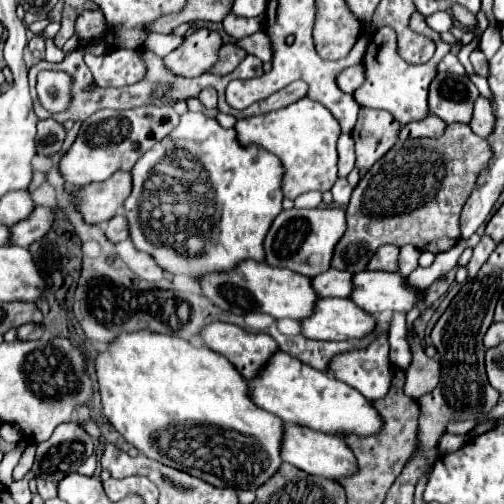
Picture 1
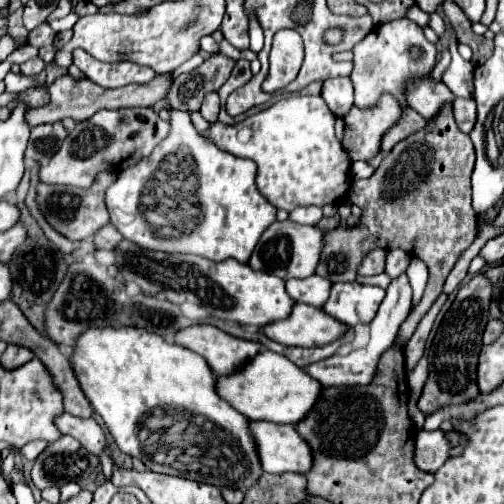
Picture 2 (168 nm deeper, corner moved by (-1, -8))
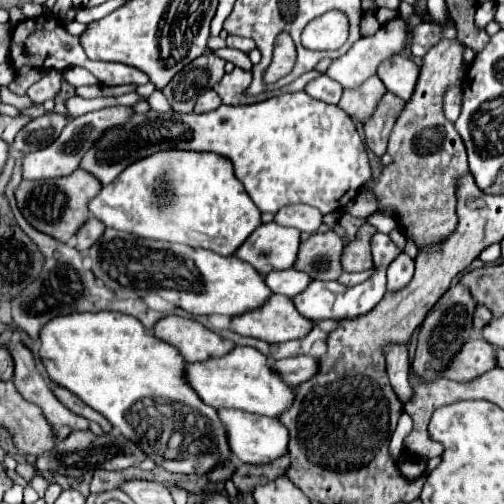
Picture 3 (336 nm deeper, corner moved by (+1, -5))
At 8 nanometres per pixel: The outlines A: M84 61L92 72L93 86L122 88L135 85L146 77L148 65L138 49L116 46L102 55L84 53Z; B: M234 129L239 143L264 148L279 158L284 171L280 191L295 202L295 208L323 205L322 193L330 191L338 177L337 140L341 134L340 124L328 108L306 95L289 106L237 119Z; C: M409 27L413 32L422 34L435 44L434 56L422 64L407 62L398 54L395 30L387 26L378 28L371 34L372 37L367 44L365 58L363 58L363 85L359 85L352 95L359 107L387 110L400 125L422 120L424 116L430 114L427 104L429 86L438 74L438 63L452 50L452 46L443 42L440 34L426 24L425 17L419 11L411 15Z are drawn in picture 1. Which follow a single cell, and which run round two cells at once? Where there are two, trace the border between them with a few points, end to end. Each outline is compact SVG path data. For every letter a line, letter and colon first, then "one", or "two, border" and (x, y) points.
A: one
B: two, border (321, 193), (318, 190), (305, 191), (294, 201)
C: one

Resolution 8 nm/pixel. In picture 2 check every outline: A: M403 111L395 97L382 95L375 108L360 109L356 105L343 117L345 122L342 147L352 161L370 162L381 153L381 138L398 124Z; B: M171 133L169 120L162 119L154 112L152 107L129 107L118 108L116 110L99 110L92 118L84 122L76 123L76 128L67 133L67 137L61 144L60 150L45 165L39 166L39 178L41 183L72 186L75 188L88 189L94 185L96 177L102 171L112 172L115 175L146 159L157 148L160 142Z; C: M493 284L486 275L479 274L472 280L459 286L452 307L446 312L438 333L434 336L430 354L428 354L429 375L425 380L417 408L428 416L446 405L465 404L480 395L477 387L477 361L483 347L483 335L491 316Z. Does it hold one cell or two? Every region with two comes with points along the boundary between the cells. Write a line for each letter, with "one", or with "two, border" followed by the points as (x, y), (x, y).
A: one
B: one
C: one

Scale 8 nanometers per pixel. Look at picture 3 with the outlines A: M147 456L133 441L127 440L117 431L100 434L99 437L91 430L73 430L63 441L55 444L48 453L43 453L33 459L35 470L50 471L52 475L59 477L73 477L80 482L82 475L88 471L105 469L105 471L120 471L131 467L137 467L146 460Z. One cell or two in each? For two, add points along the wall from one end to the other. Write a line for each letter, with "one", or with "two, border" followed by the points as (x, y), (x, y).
A: one

